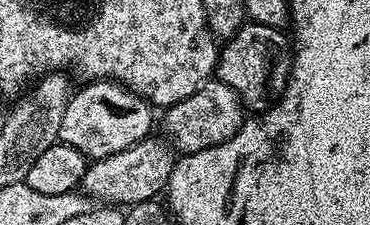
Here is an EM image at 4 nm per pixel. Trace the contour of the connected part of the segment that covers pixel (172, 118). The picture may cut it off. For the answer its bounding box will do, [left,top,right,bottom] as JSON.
[164,78,244,154]

